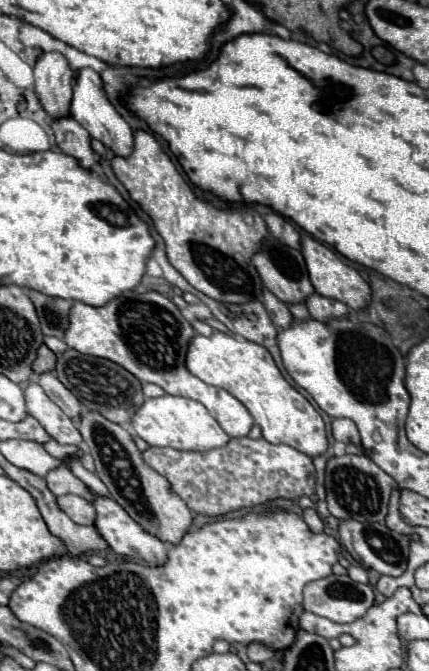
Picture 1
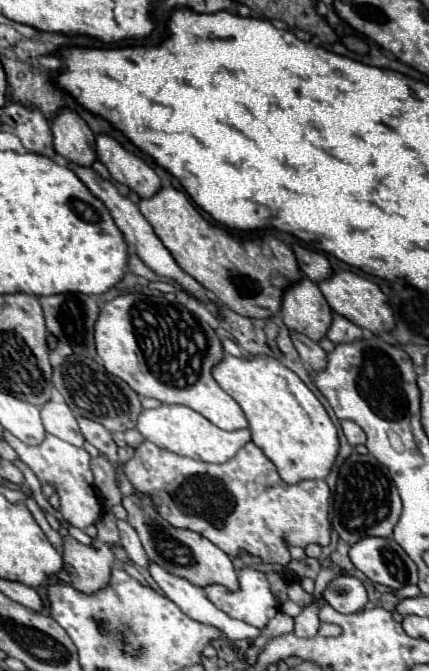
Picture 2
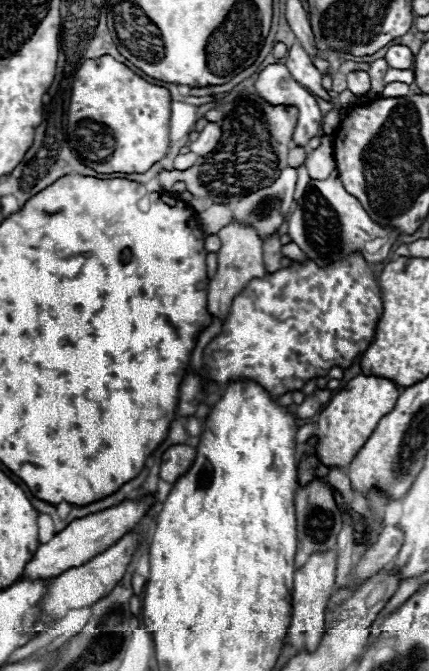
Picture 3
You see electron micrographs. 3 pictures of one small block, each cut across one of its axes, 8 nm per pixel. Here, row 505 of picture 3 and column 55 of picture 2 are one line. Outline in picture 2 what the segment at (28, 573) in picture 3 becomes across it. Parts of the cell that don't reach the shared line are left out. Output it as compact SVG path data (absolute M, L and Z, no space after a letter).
M62 110L52 120L54 150L70 164L92 166L96 160L96 136L88 124L70 110Z

